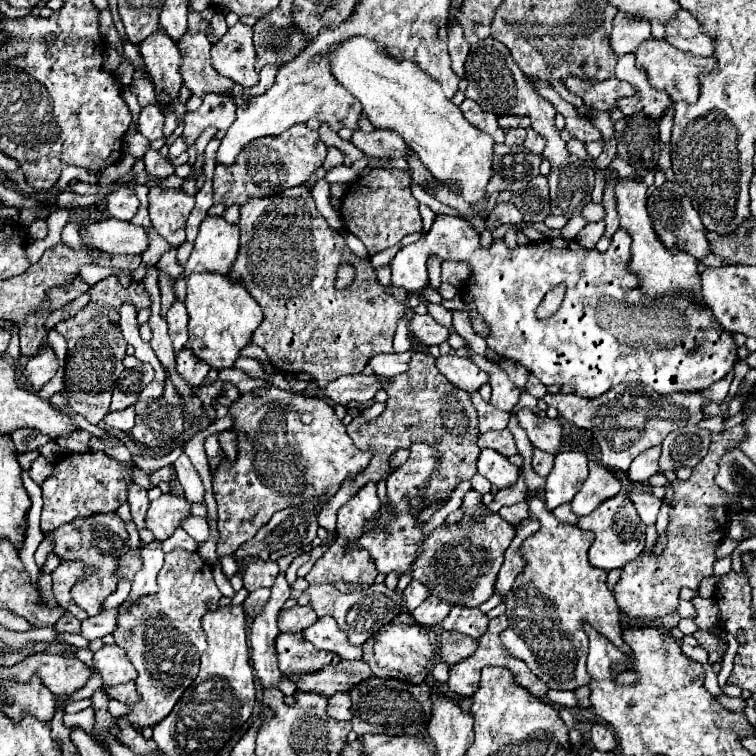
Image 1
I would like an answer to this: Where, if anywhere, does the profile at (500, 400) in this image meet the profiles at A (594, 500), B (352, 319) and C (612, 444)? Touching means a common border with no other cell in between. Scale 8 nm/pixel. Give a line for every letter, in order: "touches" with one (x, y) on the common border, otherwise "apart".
A: apart
B: apart
C: apart

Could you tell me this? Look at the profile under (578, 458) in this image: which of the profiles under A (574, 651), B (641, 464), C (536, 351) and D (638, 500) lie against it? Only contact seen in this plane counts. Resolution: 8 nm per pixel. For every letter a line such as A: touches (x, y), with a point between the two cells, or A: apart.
A: touches (546, 507)
B: apart
C: apart
D: apart

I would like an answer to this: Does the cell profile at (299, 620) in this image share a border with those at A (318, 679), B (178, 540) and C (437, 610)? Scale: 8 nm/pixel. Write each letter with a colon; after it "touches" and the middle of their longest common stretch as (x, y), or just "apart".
A: apart
B: apart
C: apart

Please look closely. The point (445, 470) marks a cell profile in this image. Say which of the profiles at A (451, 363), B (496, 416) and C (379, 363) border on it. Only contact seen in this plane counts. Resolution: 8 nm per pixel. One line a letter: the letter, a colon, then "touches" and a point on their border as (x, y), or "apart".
A: touches (449, 380)
B: touches (476, 412)
C: touches (400, 373)

